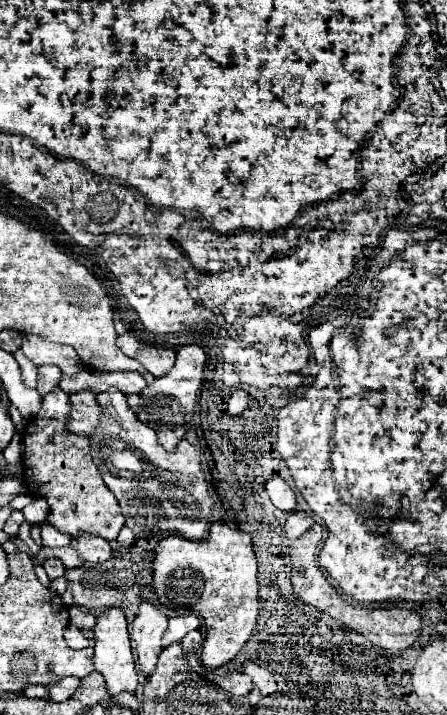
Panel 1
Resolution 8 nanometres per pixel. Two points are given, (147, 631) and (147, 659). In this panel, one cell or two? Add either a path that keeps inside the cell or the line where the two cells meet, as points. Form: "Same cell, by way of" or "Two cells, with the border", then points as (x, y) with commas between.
Same cell, by way of (146, 645)

